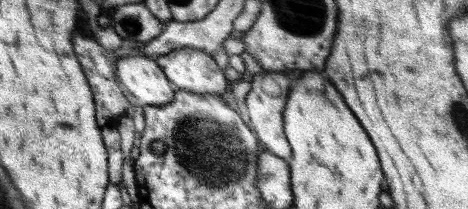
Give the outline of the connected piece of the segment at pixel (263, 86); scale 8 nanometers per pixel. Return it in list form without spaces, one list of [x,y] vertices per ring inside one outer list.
[[[287,70],[283,72],[268,71],[258,73],[250,78],[251,88],[249,94],[246,95],[248,108],[248,116],[250,116],[250,122],[254,126],[254,132],[258,137],[258,140],[262,144],[262,148],[287,161],[292,156],[291,146],[288,139],[284,134],[283,129],[283,112],[286,106],[286,101],[289,95],[292,73]]]

